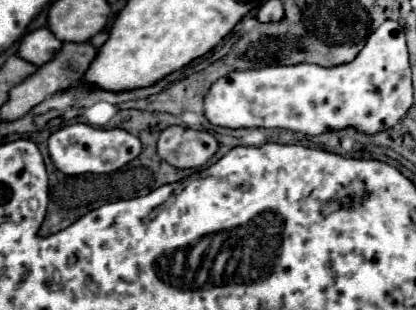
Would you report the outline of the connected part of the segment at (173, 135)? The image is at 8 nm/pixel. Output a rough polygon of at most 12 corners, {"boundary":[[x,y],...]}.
{"boundary":[[168,127],[158,155],[178,169],[198,169],[216,153],[206,131]]}

